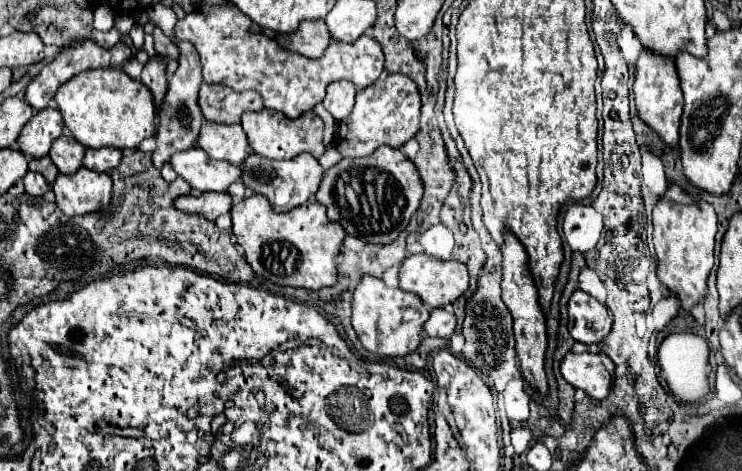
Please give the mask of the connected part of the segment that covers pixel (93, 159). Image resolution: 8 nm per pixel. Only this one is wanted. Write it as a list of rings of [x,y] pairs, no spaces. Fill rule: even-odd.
[[[105,147],[105,149],[87,149],[85,157],[83,157],[83,165],[99,171],[99,173],[107,173],[111,169],[115,169],[121,161],[121,149],[115,147]]]

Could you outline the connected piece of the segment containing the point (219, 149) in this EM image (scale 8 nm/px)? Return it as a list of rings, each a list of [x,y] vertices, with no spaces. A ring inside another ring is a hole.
[[[205,121],[197,145],[213,159],[225,159],[229,163],[241,163],[249,155],[247,135],[241,125],[223,125]]]

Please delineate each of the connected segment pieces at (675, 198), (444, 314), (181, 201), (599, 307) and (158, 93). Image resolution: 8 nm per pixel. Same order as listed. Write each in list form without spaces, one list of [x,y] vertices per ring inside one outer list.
[[[669,183],[665,197],[661,197],[653,209],[653,227],[653,243],[659,259],[657,277],[681,299],[681,307],[689,311],[707,295],[707,275],[713,267],[717,213],[711,203],[695,199],[677,183]]]
[[[433,309],[425,321],[425,333],[429,337],[451,337],[455,331],[455,315],[449,309]]]
[[[201,193],[201,195],[183,195],[175,199],[175,209],[183,213],[199,213],[209,221],[215,221],[219,215],[229,213],[231,195],[229,193]]]
[[[573,291],[569,299],[569,333],[585,345],[599,343],[611,331],[609,309],[585,291]]]
[[[157,57],[151,59],[141,75],[141,81],[149,87],[149,91],[153,93],[155,99],[155,107],[161,107],[161,97],[165,97],[165,89],[167,89],[167,73],[165,73],[165,63]]]

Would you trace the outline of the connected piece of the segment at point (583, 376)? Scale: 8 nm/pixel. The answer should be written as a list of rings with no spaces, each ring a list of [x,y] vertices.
[[[567,353],[561,361],[561,375],[575,389],[583,389],[593,399],[605,399],[611,391],[615,365],[605,353]]]

